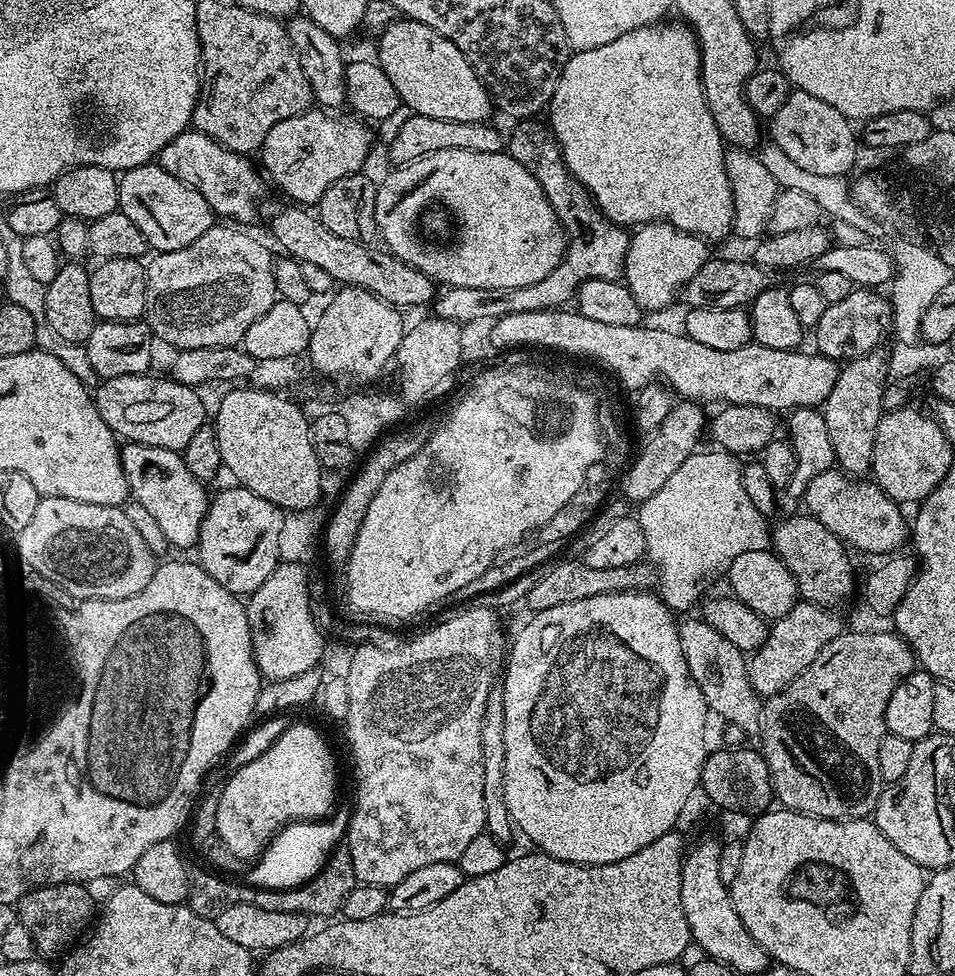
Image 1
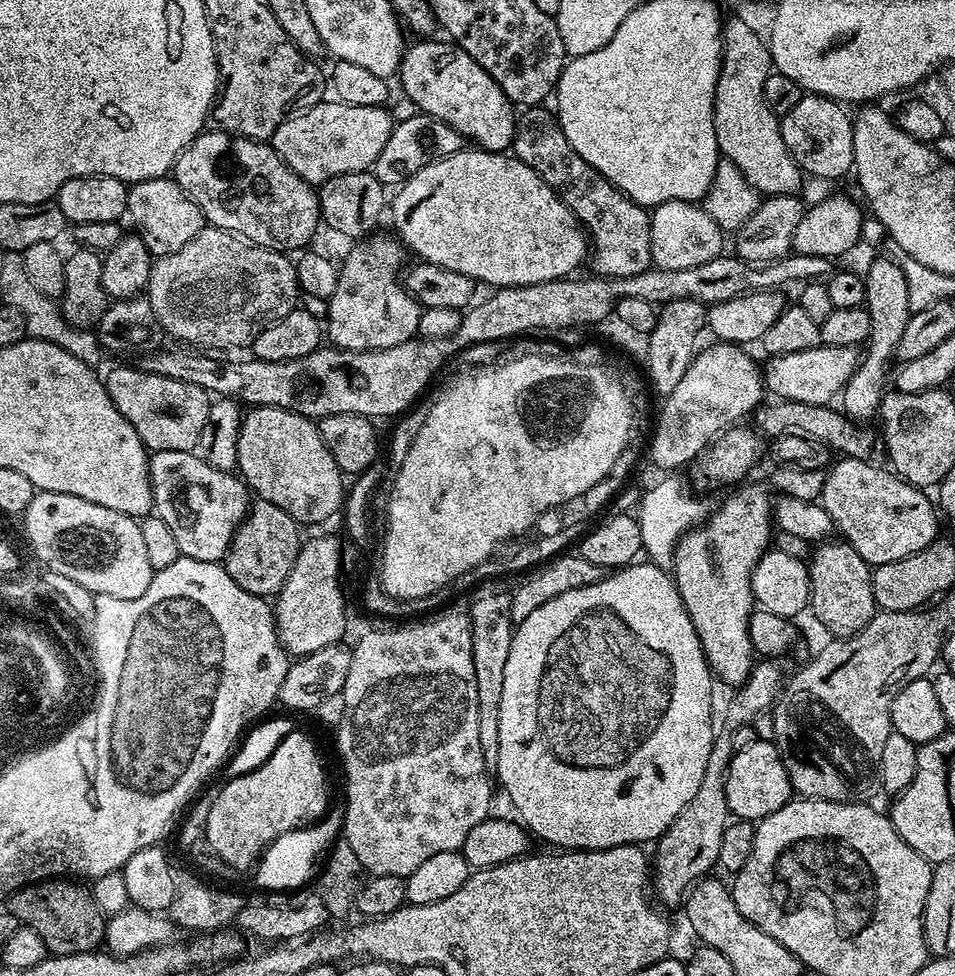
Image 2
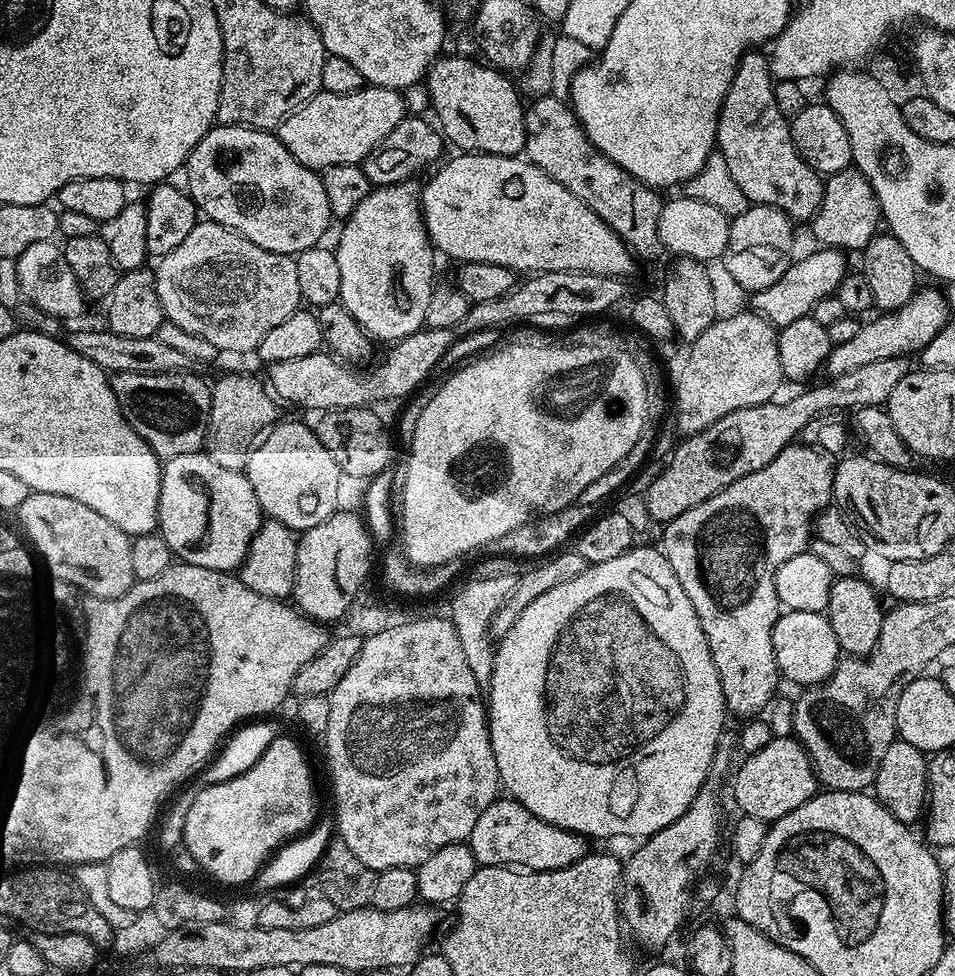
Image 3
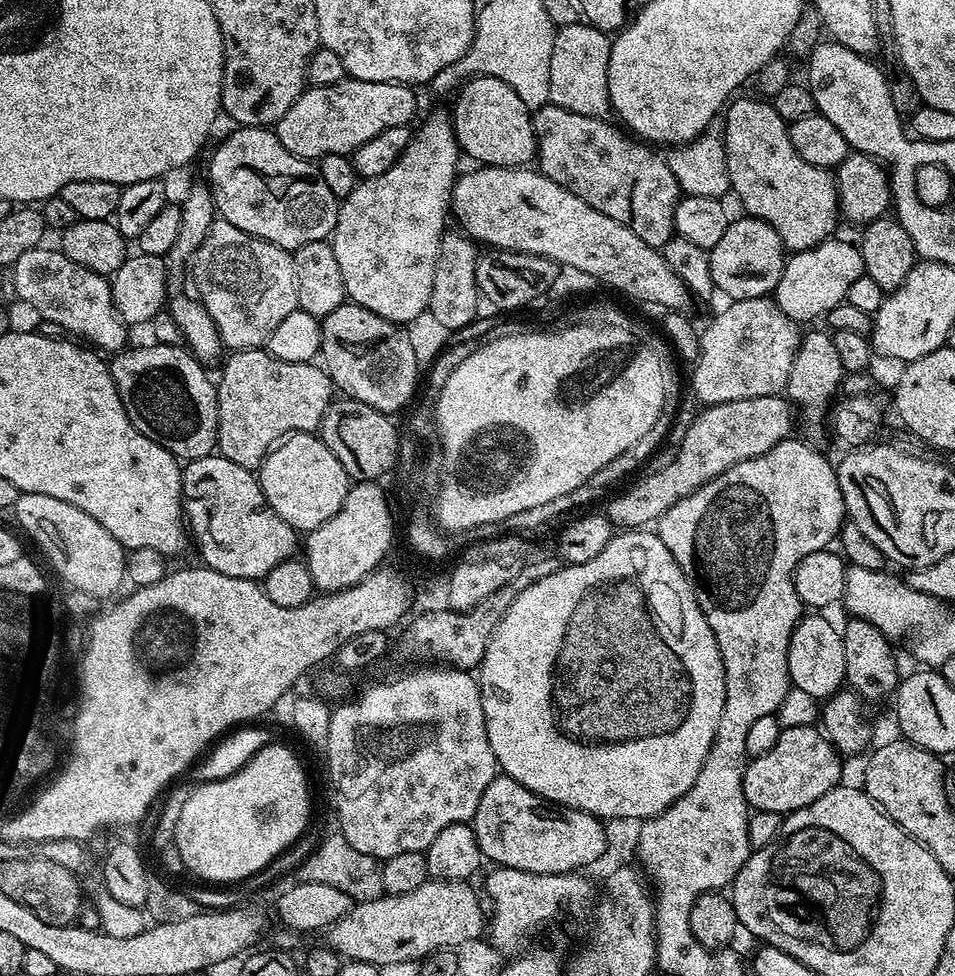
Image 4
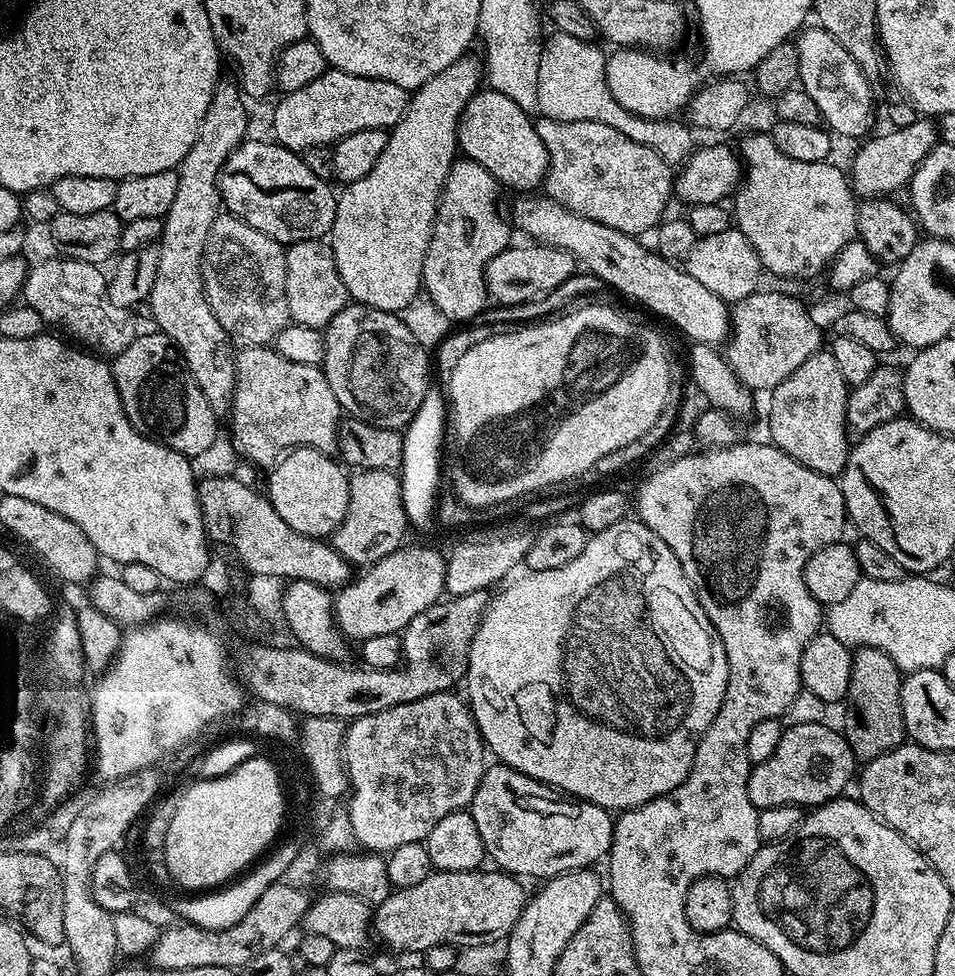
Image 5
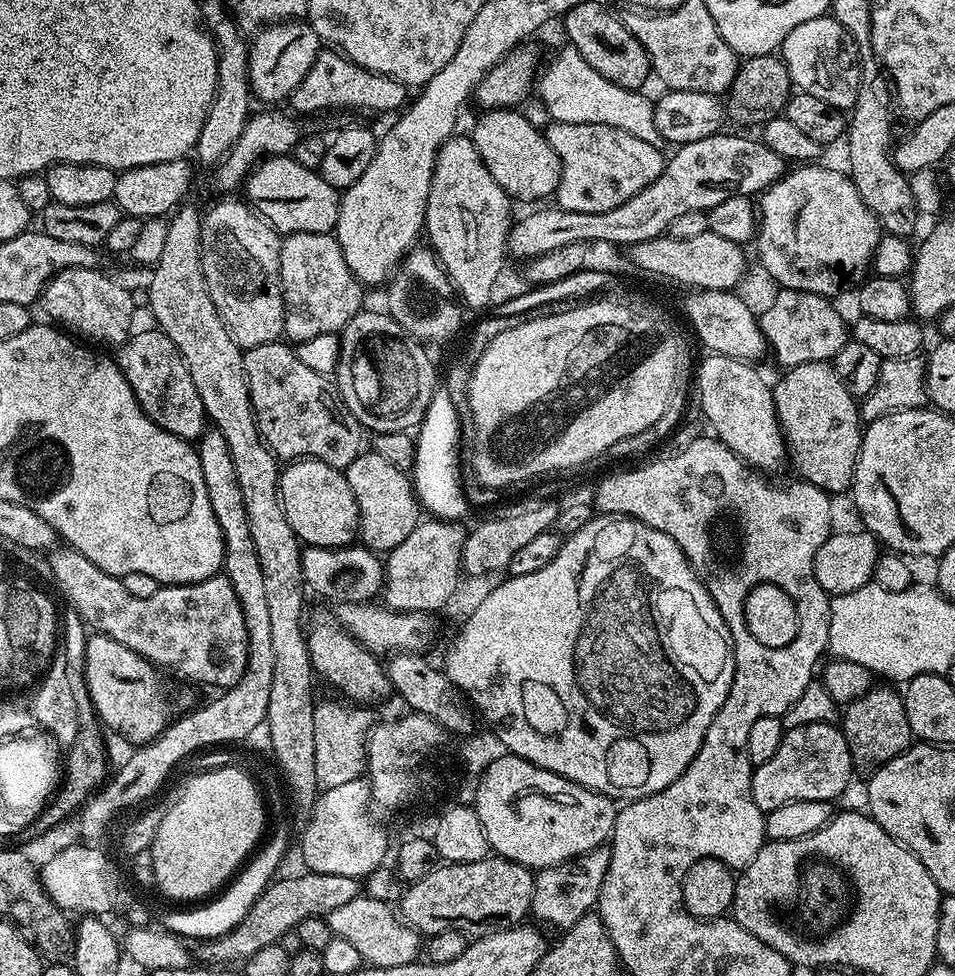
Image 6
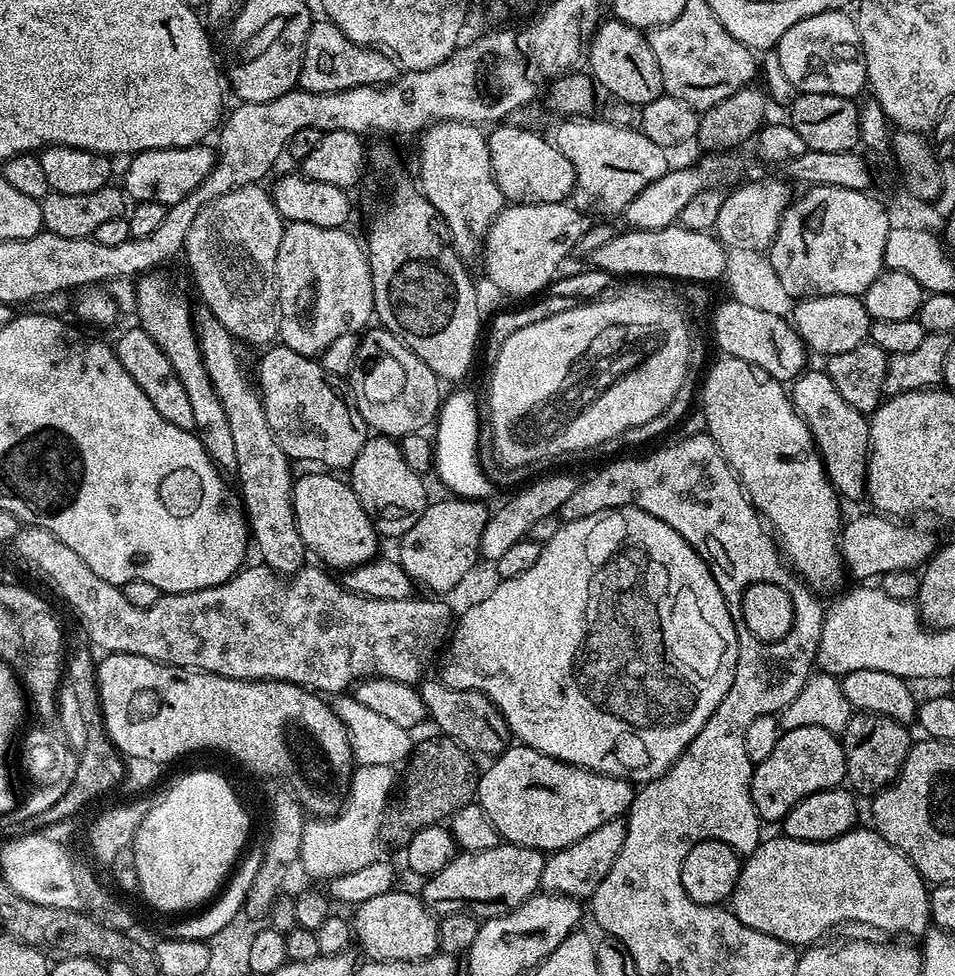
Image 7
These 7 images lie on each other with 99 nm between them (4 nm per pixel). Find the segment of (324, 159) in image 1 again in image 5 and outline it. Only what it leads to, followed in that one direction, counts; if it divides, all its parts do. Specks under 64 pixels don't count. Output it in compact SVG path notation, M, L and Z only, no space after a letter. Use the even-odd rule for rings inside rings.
M329 67L314 82L306 82L306 86L284 92L281 97L272 112L271 135L284 147L303 153L310 148L335 146L342 138L358 134L358 130L391 130L406 114L410 92L394 86L394 82L362 78Z

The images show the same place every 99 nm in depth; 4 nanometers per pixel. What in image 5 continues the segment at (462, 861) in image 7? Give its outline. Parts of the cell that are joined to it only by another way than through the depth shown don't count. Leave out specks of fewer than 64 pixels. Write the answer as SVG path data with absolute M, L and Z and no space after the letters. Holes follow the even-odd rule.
M477 870L475 872L437 872L433 871L422 882L418 882L418 886L406 886L405 888L397 888L393 890L389 897L374 908L374 936L381 940L388 948L393 948L396 952L416 952L422 954L430 946L438 946L439 944L455 944L457 949L478 946L479 944L493 943L496 940L507 941L510 930L514 926L514 922L518 922L518 918L522 914L526 903L526 891L517 877L499 870L491 870L492 872L484 872L485 870Z

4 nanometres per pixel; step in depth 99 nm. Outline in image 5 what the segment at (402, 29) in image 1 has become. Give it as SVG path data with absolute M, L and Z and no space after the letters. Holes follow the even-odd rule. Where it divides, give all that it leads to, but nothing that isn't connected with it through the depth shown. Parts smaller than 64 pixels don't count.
M481 90L470 98L470 102L460 119L458 148L467 159L477 160L479 164L486 166L486 170L490 170L496 183L505 189L517 188L520 192L528 192L531 188L538 187L539 184L541 187L548 175L548 151L542 138L538 136L533 117L524 112L522 106L518 106L518 102L514 98L508 98L502 92Z

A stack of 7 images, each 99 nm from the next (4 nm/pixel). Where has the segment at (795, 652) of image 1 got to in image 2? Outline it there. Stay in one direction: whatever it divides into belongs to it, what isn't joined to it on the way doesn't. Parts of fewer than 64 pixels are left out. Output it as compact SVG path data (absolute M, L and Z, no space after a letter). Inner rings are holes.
M772 658L753 663L746 682L733 691L736 693L724 712L725 732L721 736L719 733L712 741L710 758L706 758L706 774L702 774L698 791L694 798L690 798L690 802L686 802L682 814L678 814L674 822L670 822L670 826L655 845L657 848L656 856L654 852L654 892L661 905L683 905L688 891L697 882L705 879L711 873L708 871L712 867L717 867L722 850L722 834L726 834L730 823L726 802L726 774L732 761L732 732L738 730L738 726L755 725L757 718L765 715L766 710L775 705L778 693L786 680L786 672L784 676L783 670L776 664L779 663Z

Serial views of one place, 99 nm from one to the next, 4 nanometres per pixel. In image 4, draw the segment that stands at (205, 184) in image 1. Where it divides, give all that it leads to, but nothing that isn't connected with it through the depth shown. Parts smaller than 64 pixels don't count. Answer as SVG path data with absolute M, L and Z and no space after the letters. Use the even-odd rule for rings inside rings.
M243 126L237 127L236 132L232 132L216 149L212 152L212 157L208 160L208 177L206 183L212 189L212 197L216 203L216 210L219 219L230 222L230 226L238 226L238 230L242 230L246 234L256 236L260 240L270 242L279 248L287 248L295 250L306 246L310 242L318 242L319 240L328 240L331 237L336 219L338 218L338 210L340 205L334 194L330 194L330 186L326 186L326 182L322 182L322 174L319 167L311 160L304 160L301 156L290 154L290 150L286 150L286 146L282 146L282 142L276 137L275 131L271 127L265 126L262 128L246 128Z

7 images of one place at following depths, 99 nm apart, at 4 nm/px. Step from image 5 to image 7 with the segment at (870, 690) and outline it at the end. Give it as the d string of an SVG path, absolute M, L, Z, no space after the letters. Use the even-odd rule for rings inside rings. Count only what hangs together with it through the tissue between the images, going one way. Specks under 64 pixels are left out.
M856 712L852 715L844 727L842 743L846 758L846 780L853 793L868 798L881 792L896 779L914 743L914 736L904 728L907 727L901 721L886 718L882 714Z

